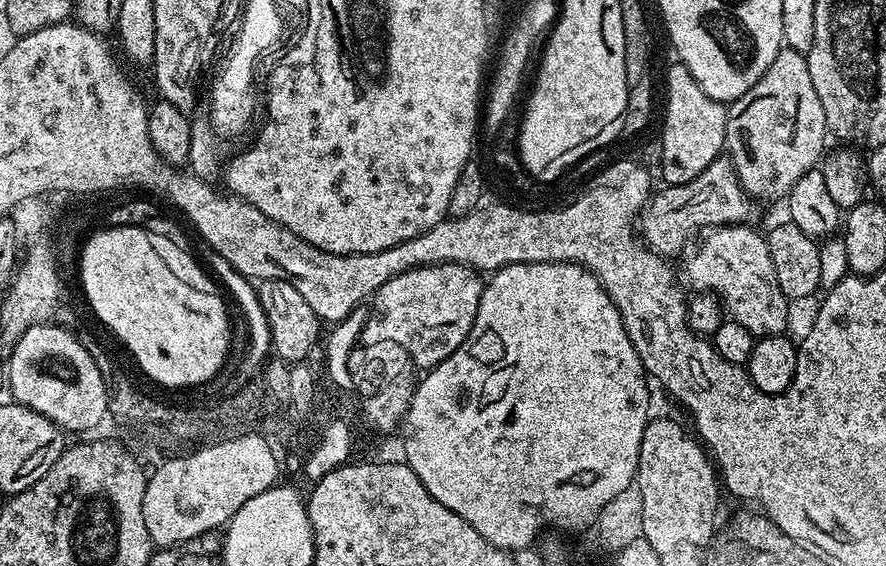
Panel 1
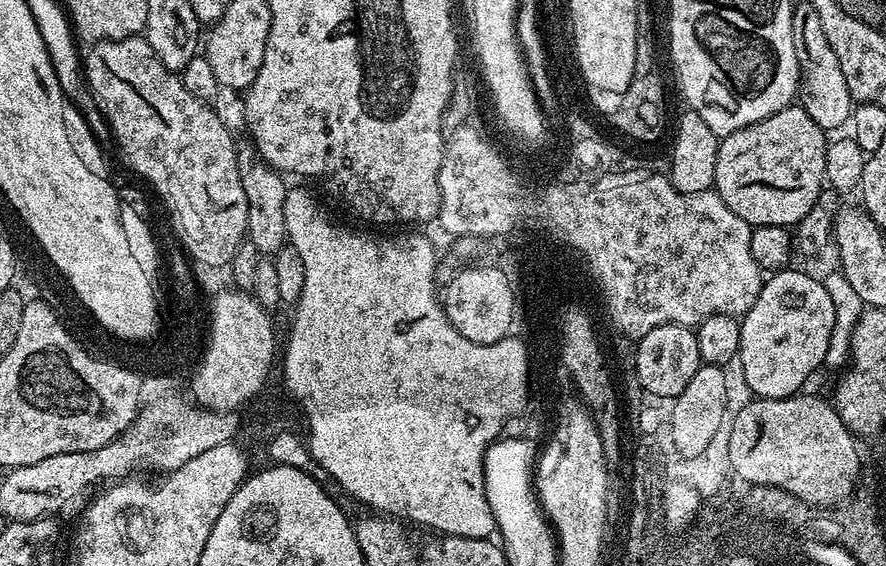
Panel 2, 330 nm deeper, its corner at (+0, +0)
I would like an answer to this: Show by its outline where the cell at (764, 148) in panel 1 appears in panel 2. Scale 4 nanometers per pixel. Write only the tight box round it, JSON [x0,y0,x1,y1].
[714,106,830,226]

